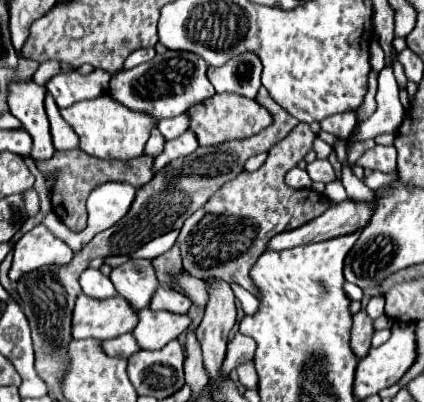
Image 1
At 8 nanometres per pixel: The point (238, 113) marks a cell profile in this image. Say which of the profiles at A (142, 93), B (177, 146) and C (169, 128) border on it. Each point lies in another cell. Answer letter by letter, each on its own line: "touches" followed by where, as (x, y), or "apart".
A: touches (201, 102)
B: touches (196, 136)
C: touches (190, 119)

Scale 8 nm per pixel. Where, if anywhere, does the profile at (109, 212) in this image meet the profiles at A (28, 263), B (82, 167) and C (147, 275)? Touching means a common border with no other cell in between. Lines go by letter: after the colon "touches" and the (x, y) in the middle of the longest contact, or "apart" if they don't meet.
A: touches (58, 236)
B: touches (85, 205)
C: apart

